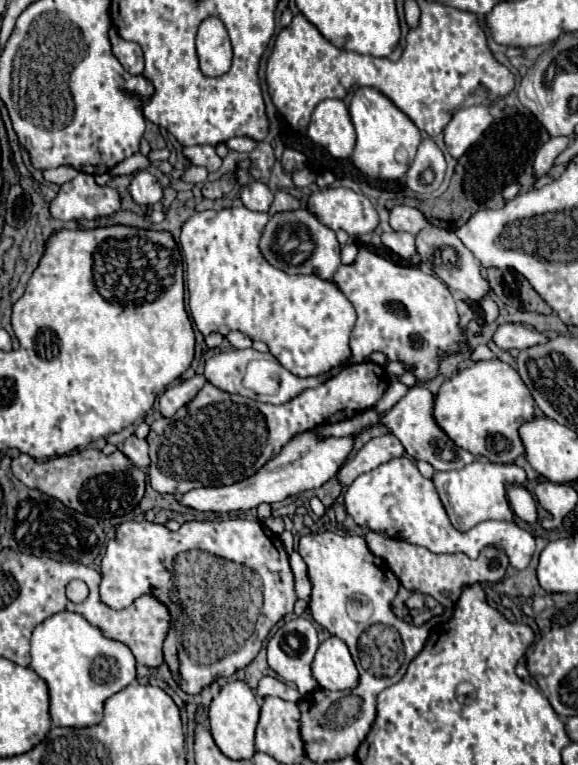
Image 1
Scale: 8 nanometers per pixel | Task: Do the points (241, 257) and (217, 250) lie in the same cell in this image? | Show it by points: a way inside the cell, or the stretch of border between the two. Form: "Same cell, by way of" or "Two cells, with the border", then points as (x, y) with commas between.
Same cell, by way of (228, 257)

